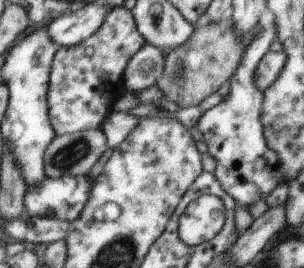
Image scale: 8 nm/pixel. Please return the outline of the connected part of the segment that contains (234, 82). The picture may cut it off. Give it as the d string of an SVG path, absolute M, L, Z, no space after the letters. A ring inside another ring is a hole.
M266 16L255 37L245 48L241 62L230 79L230 94L215 108L202 112L198 130L208 145L208 153L216 161L213 173L222 189L241 208L249 209L255 202L266 199L275 189L287 182L282 164L266 143L260 114L263 106L263 92L257 88L256 74L262 58L270 51L277 38L278 26L271 16Z

